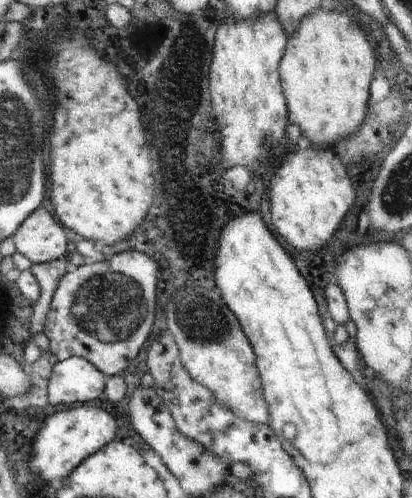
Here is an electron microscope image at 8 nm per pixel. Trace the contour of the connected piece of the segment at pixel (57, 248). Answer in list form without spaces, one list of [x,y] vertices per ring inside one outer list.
[[[44,207],[30,213],[16,229],[13,241],[17,252],[38,264],[63,258],[68,246],[62,224]]]

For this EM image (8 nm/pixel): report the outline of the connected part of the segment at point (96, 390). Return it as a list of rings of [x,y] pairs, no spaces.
[[[70,357],[52,366],[52,374],[48,382],[48,400],[52,406],[70,406],[74,402],[82,405],[101,399],[104,395],[104,374],[98,370],[91,362],[80,357]]]

